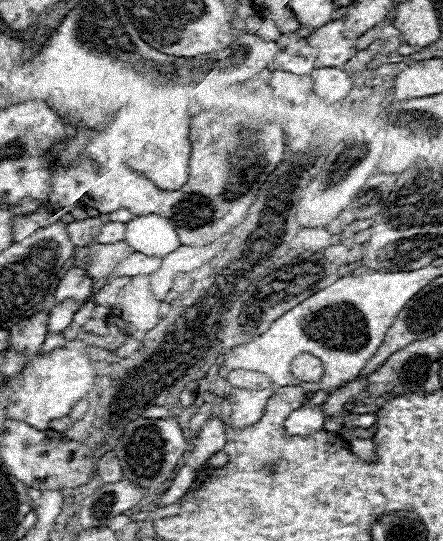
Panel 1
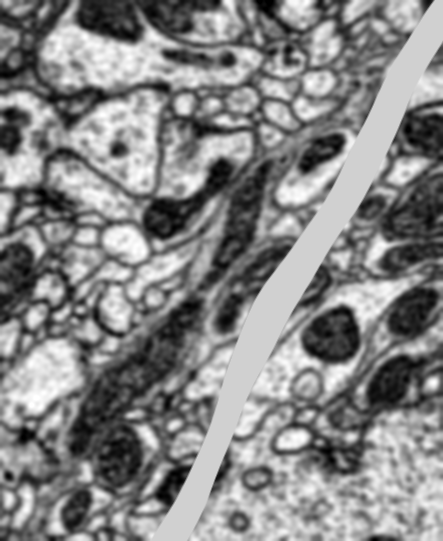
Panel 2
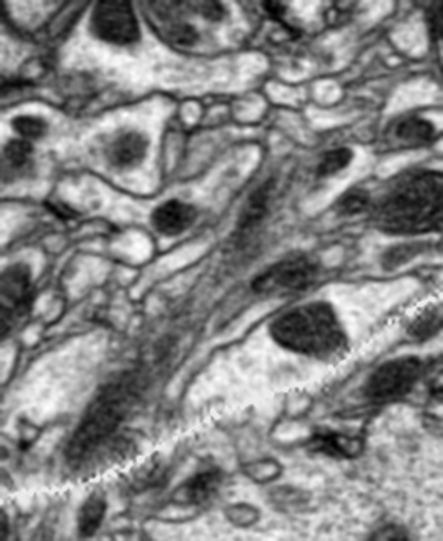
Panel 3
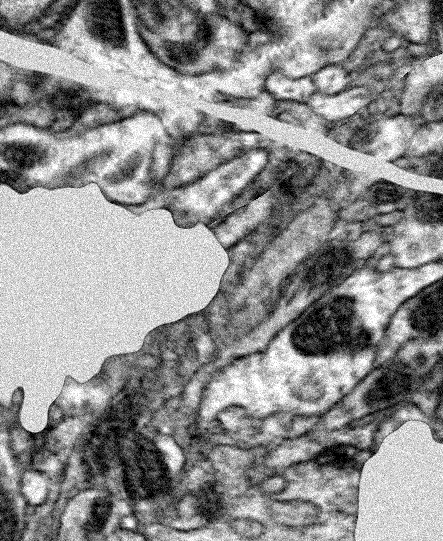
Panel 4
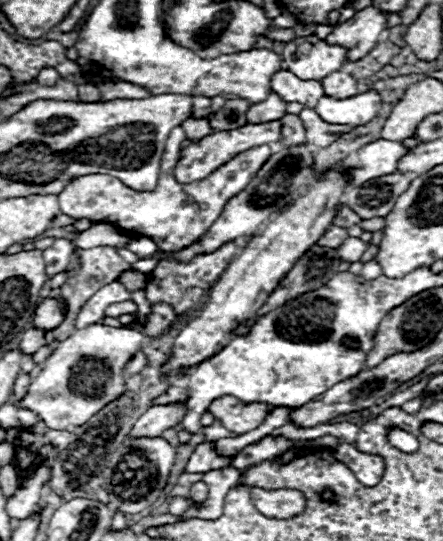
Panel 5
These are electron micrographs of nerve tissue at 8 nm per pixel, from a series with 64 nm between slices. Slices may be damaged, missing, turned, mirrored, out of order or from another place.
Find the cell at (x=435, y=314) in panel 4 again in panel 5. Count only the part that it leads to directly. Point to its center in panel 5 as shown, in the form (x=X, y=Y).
(x=407, y=329)

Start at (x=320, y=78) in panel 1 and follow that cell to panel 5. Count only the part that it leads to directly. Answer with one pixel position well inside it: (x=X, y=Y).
(x=339, y=85)

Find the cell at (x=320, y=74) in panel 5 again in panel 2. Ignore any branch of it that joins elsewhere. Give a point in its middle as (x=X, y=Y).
(x=284, y=62)

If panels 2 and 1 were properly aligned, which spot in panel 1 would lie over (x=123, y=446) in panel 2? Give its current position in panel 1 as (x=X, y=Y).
(x=150, y=446)

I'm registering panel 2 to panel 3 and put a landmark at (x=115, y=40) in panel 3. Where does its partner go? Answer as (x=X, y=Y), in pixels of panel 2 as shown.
(x=108, y=29)

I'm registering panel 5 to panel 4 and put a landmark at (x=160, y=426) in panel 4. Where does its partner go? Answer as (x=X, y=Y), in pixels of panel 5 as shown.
(x=147, y=424)

